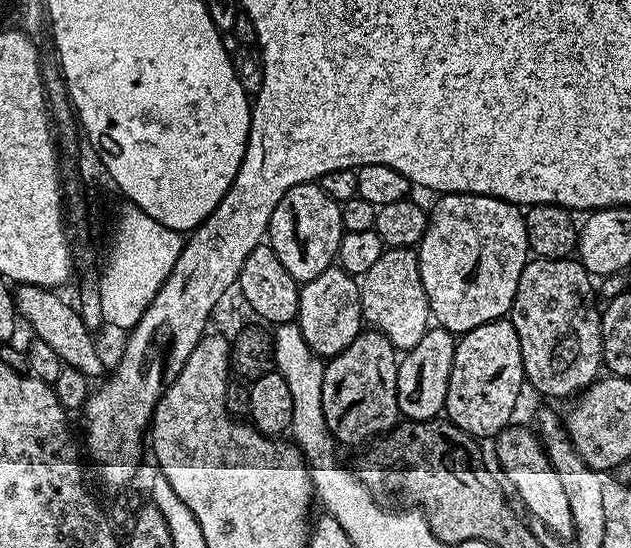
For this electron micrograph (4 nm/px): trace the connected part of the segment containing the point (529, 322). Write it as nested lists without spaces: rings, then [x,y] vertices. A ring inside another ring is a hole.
[[[564,257],[526,261],[507,317],[513,322],[515,335],[519,335],[526,382],[534,385],[542,398],[572,398],[602,372],[601,309],[593,309],[593,299],[594,278],[580,261]]]

